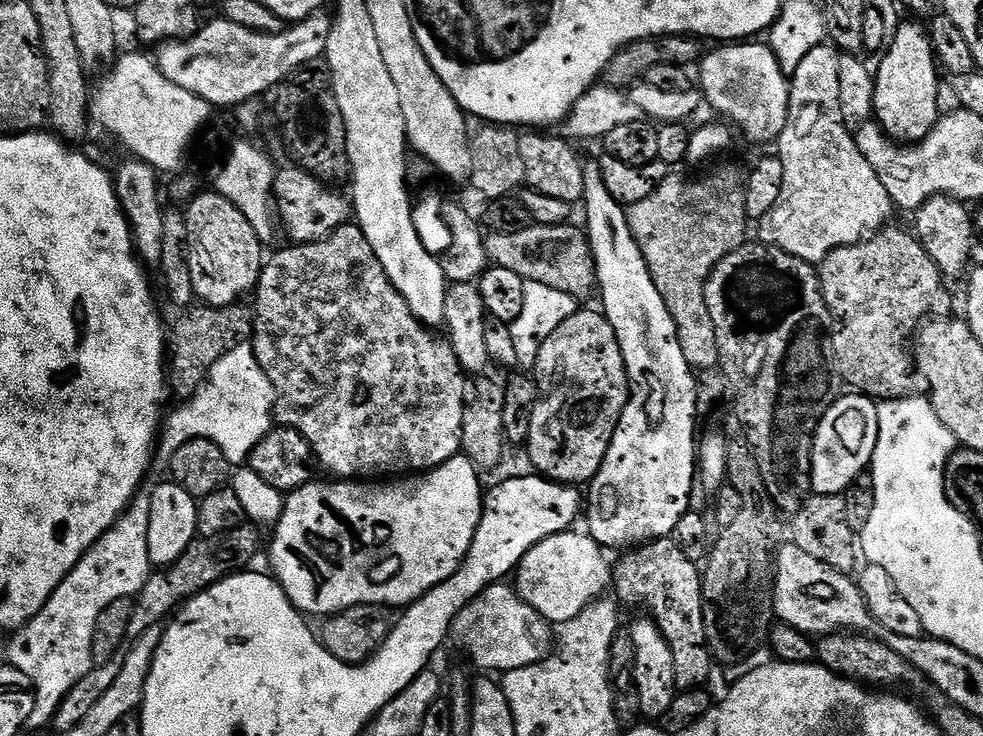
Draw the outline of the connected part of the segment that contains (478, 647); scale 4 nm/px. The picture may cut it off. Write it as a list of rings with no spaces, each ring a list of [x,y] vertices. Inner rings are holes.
[[[508,582],[492,584],[482,590],[482,594],[475,596],[454,618],[450,636],[488,674],[503,674],[534,666],[539,660],[545,660],[554,648],[553,625],[544,620],[534,606],[527,604]]]

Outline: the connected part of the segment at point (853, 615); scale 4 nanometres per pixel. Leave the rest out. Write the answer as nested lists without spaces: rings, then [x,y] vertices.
[[[791,542],[783,543],[774,557],[772,606],[775,617],[809,636],[835,635],[840,631],[876,634],[880,624],[869,613],[859,585],[847,573],[826,566]]]

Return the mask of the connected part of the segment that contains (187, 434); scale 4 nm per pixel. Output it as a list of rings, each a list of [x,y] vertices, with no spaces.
[[[251,343],[234,346],[210,370],[204,385],[172,417],[167,417],[166,432],[172,442],[201,436],[213,440],[228,459],[229,465],[240,466],[258,446],[264,435],[274,427],[274,393],[270,378],[262,370],[258,358],[252,352]]]

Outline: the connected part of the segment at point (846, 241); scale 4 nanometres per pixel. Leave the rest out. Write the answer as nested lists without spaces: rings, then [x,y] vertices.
[[[831,43],[819,44],[802,62],[790,78],[790,106],[786,126],[778,141],[778,155],[782,162],[782,194],[774,202],[774,210],[758,221],[759,243],[774,244],[794,258],[819,266],[834,250],[857,244],[869,234],[880,231],[889,223],[894,205],[886,186],[878,178],[874,166],[866,162],[858,150],[856,137],[845,124],[838,102],[838,62],[841,53]]]

